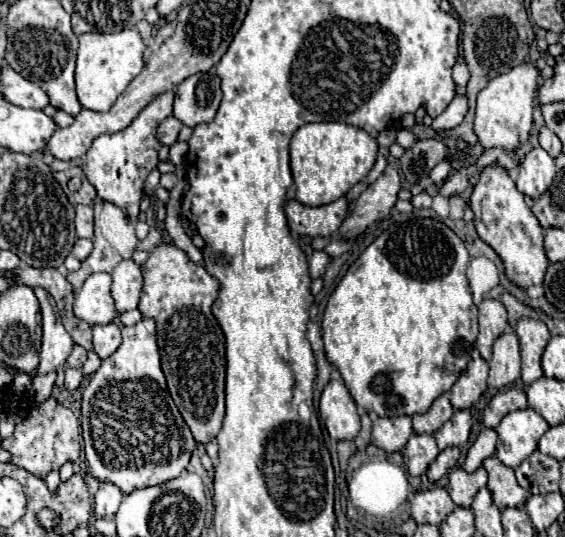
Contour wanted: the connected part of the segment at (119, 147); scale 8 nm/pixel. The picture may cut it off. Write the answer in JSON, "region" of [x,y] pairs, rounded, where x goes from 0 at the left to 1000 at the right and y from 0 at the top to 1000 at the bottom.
{"region":[[[297,168],[283,179],[276,179],[237,223],[227,238],[205,246],[205,250],[184,250],[173,253],[159,279],[142,294],[145,317],[156,331],[156,339],[170,350],[173,365],[202,384],[209,384],[234,413],[244,410],[248,399],[248,369],[258,328],[280,309],[280,279],[287,268],[276,257],[280,231],[304,216],[304,194],[308,194],[308,168]]]}

